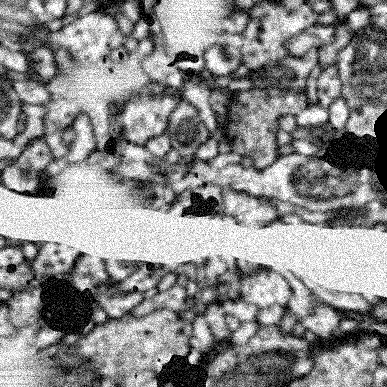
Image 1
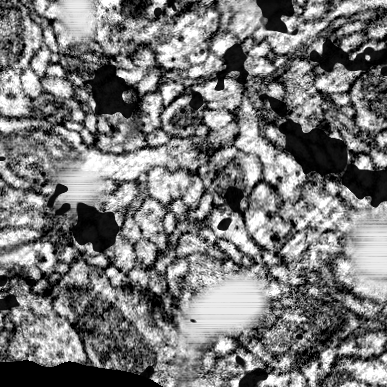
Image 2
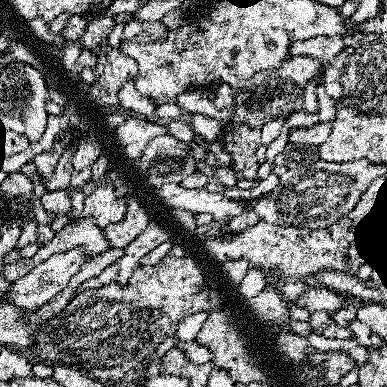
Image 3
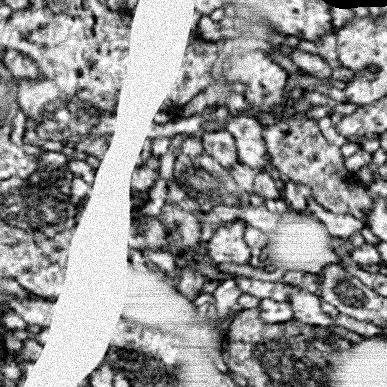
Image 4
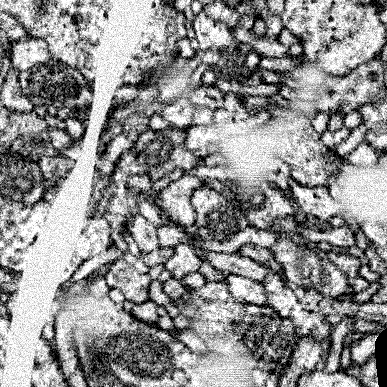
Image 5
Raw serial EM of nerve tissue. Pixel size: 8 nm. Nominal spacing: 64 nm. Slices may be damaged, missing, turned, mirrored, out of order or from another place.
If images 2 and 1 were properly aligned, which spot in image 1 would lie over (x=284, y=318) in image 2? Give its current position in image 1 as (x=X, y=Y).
(x=76, y=376)

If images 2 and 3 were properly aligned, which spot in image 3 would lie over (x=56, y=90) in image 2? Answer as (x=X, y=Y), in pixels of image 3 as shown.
(x=304, y=135)

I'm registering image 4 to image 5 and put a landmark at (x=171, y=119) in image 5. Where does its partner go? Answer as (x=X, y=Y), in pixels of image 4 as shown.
(x=206, y=148)

